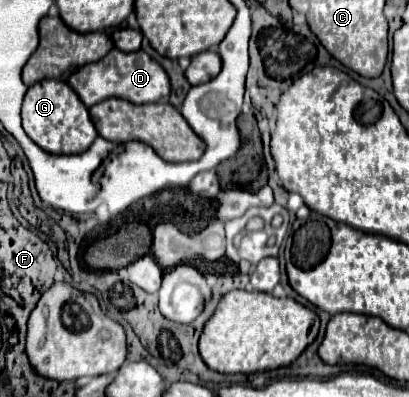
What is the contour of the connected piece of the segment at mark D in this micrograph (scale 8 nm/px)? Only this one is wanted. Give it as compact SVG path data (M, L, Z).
M112 49L100 61L88 63L88 65L76 69L68 79L68 85L76 91L76 95L80 97L80 101L86 107L92 107L110 97L126 99L136 105L156 103L160 99L166 99L170 93L170 81L168 81L166 71L150 55L146 55L144 51L124 53L120 49Z

